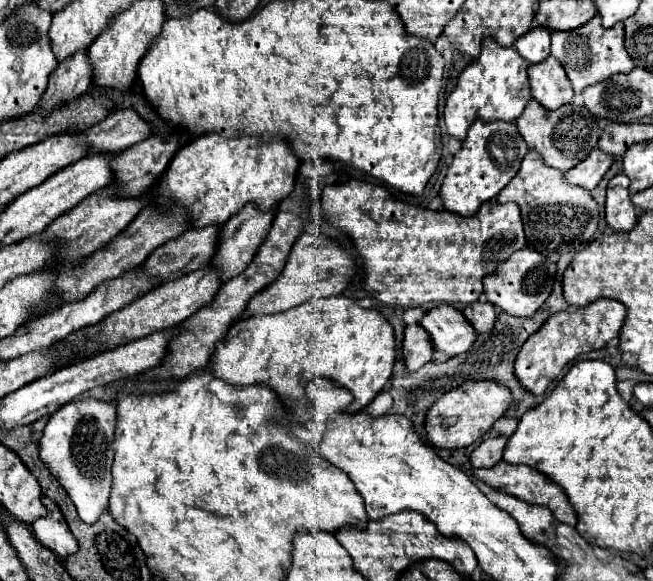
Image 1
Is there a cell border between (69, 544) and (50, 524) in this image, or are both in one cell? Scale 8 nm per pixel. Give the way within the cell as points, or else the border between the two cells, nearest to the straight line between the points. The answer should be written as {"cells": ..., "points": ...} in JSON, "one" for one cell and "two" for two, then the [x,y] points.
{"cells":"one","points":[[57,536]]}

